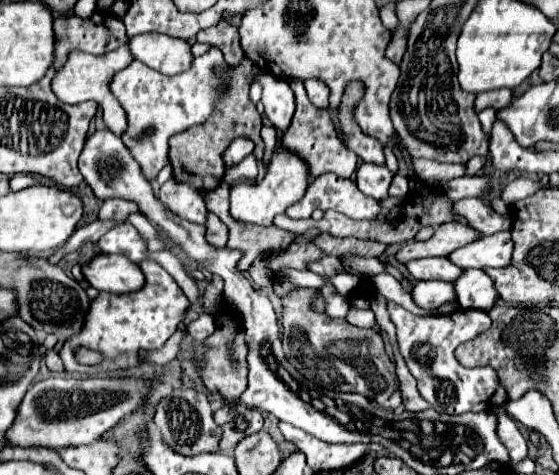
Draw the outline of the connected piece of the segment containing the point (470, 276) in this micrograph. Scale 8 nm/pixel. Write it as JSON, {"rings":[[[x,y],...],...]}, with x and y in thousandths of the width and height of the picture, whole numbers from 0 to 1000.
{"rings":[[[834,568],[812,594],[812,602],[826,648],[855,648],[873,657],[891,632],[884,594],[877,589],[877,581],[869,581],[866,568]]]}

